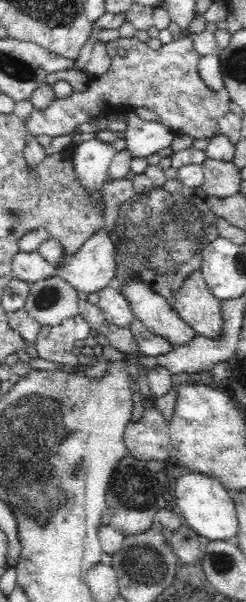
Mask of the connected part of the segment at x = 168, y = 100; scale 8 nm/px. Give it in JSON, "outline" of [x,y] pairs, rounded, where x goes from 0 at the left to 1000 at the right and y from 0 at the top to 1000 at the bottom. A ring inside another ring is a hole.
{"outline":[[[744,55],[703,68],[618,83],[593,71],[537,61],[484,61],[435,70],[451,106],[431,120],[370,130],[354,150],[293,154],[264,164],[220,164],[183,183],[134,181],[102,203],[114,224],[228,228],[276,224],[333,203],[374,193],[415,193],[423,183],[488,176],[593,176],[642,189],[646,201],[715,224],[793,229],[862,229],[890,221],[886,196],[931,184],[931,173],[902,169],[878,151],[846,146],[805,120],[813,91],[768,56]],[[459,83],[512,83],[504,95],[459,90]]]}

